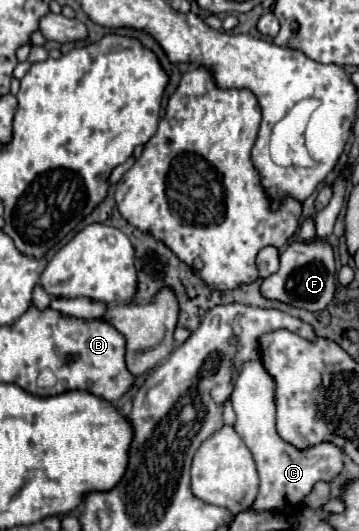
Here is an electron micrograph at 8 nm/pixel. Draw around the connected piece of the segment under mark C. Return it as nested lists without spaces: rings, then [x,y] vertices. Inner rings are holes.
[[[259,360],[243,362],[233,386],[231,402],[237,414],[235,432],[251,450],[259,472],[259,494],[251,506],[253,512],[285,512],[293,514],[303,498],[319,480],[331,482],[343,470],[343,452],[333,444],[319,444],[309,450],[297,450],[283,442],[275,430],[275,382]]]

